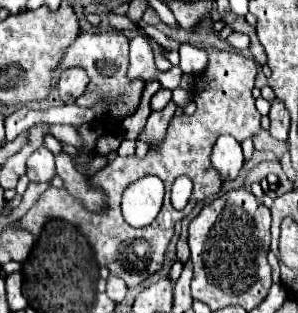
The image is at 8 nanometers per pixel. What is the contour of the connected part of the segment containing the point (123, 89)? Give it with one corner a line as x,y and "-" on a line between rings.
83,32
65,52
65,58
61,62
61,66
57,68
53,76
53,85
59,81
60,75
65,68
71,66
81,66
87,70
91,82
85,90
83,96
79,96
75,100
75,104
81,107
95,106
97,102
107,102
109,112
101,118
101,122
119,122
121,118
131,116
139,102
141,102
141,94
145,90
145,82
143,80
127,80
127,64
129,64
129,38
125,38
123,32

